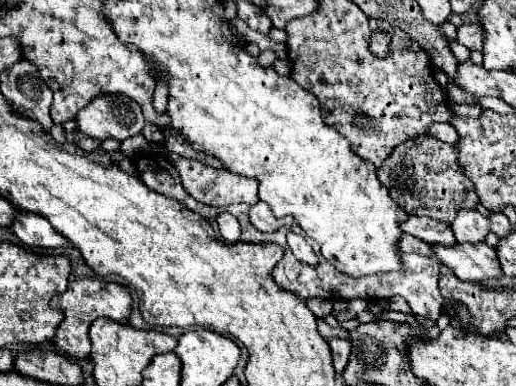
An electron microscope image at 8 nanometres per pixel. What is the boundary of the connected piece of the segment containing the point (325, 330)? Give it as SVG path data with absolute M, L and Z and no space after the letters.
M318 319L318 331L320 331L320 335L326 337L326 339L330 339L330 337L344 337L344 339L348 339L348 337L350 337L346 329L340 329L340 327L334 329L334 327L330 327L324 319Z

